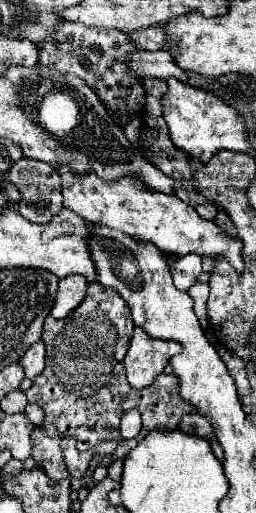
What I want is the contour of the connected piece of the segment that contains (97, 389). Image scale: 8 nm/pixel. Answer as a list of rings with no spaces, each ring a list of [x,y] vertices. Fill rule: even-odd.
[[[98,282],[90,284],[84,302],[64,320],[48,316],[44,322],[42,342],[46,344],[46,368],[34,378],[32,388],[26,390],[28,402],[38,404],[46,414],[44,424],[32,432],[32,458],[44,468],[44,472],[48,472],[48,476],[52,476],[52,480],[68,478],[74,490],[88,486],[98,464],[108,466],[112,460],[124,458],[144,436],[154,430],[176,430],[180,418],[192,412],[192,408],[180,400],[176,392],[176,376],[172,374],[160,374],[152,386],[142,390],[136,390],[128,384],[122,358],[130,346],[132,332],[134,322],[128,304],[114,288],[104,288]],[[132,408],[142,414],[142,430],[134,440],[126,440],[120,436],[118,426],[120,416]],[[64,436],[72,436],[78,442],[80,452],[90,450],[100,442],[118,442],[118,448],[110,456],[94,454],[88,472],[82,478],[74,478],[66,468],[60,448]]]

